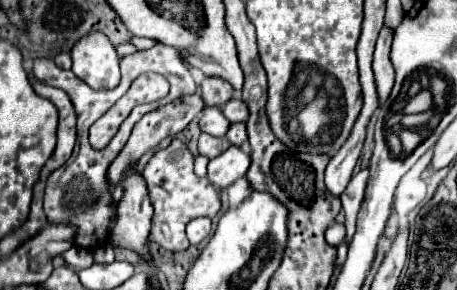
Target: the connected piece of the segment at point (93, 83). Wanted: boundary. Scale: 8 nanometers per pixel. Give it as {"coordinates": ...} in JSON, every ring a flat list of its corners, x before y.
{"coordinates":[[88,33,72,47,72,71,92,89,114,89,120,83,116,47,104,33]]}

